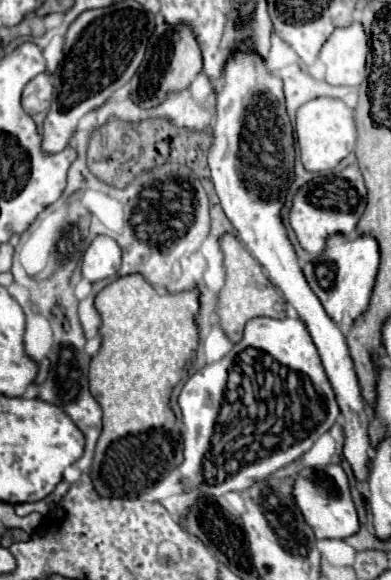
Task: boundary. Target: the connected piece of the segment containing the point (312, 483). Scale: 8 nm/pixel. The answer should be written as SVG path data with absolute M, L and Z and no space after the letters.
M328 465L326 469L302 469L296 475L294 499L300 507L306 523L314 529L316 539L346 539L358 531L358 515L350 495L348 475L340 465Z

